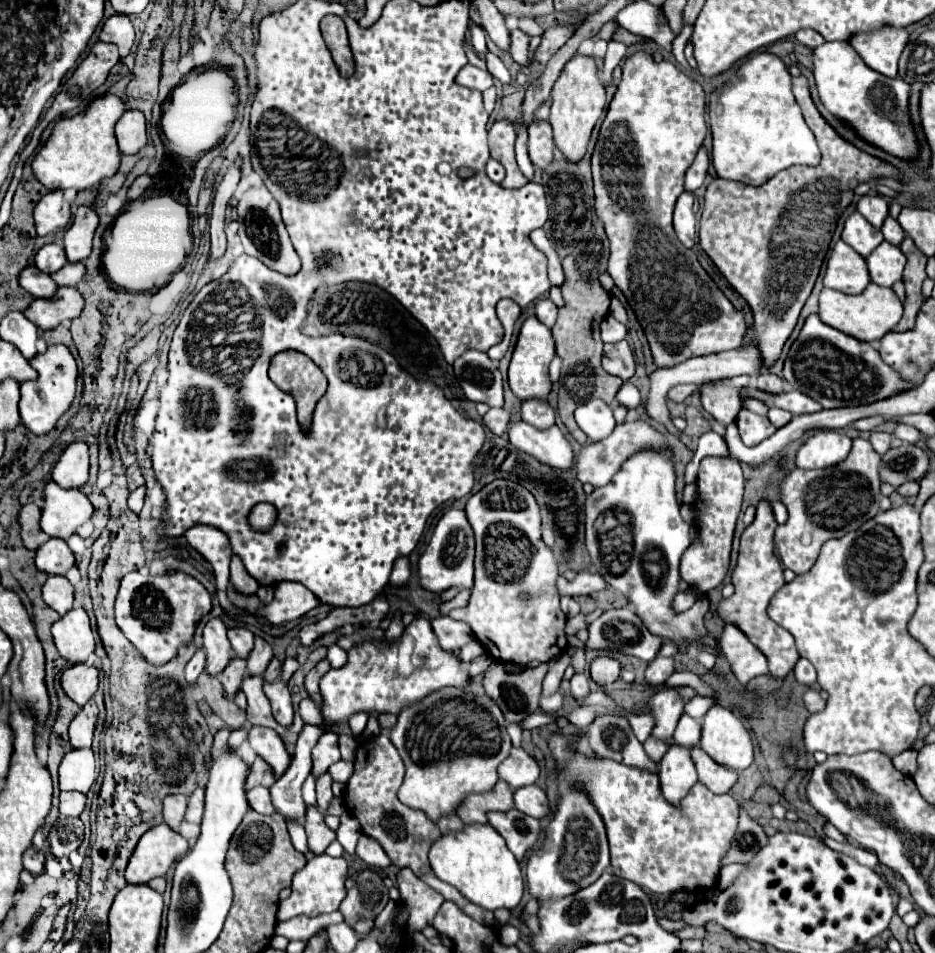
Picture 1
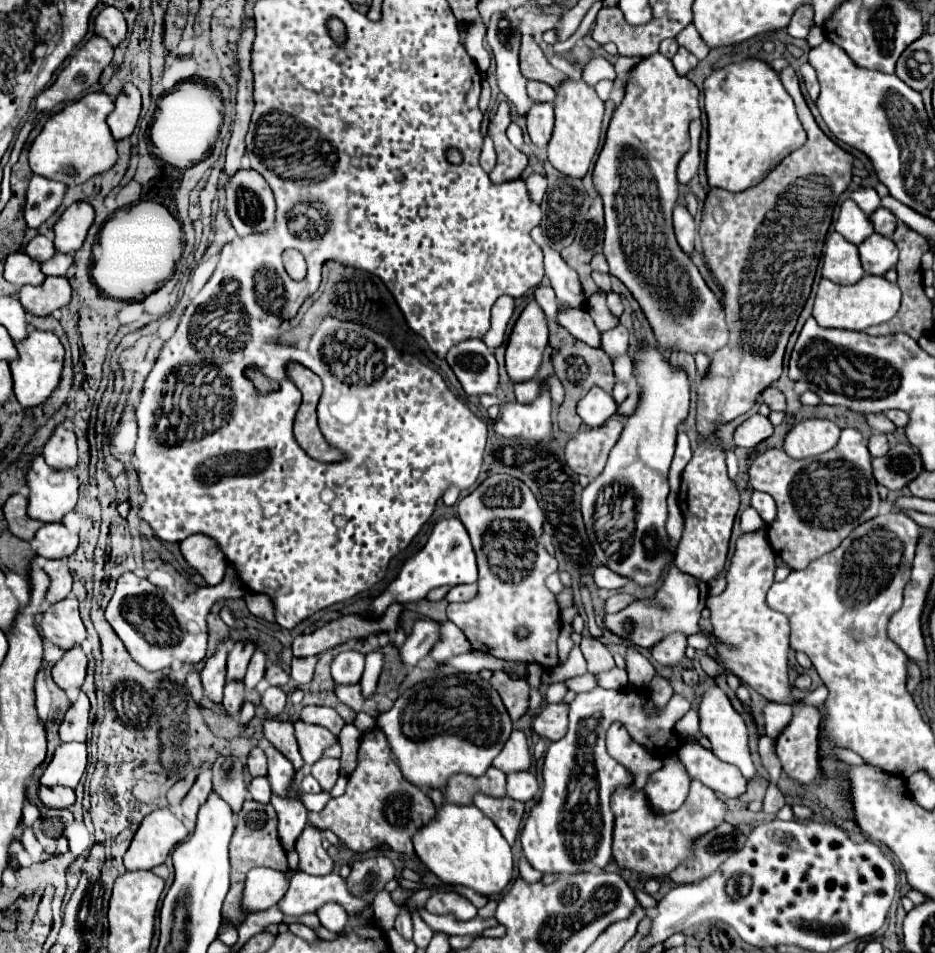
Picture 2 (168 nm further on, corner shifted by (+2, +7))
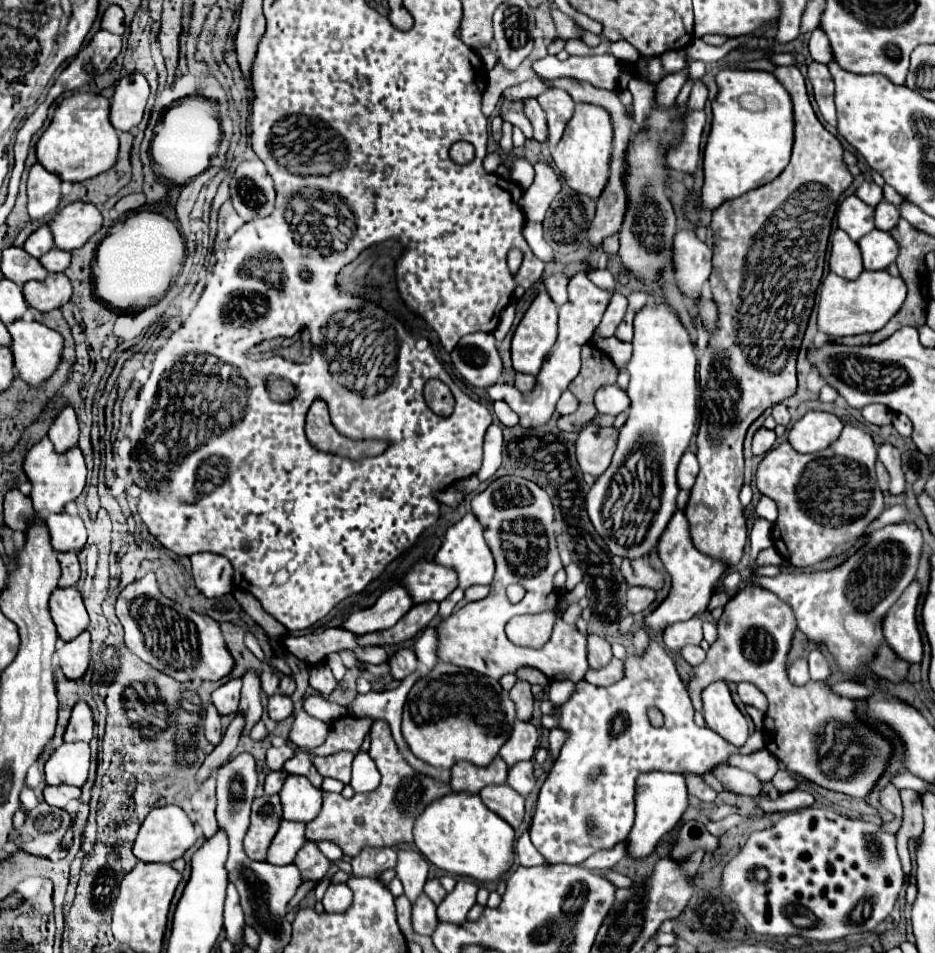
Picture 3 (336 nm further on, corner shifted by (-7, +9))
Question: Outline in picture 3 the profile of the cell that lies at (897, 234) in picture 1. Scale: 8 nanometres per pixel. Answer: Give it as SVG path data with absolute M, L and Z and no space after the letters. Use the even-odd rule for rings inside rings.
M881 201L875 207L875 227L881 231L891 231L893 225L897 225L899 219L899 209L887 201Z

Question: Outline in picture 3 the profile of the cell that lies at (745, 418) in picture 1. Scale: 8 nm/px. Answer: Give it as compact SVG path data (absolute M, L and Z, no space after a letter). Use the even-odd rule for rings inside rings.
M761 427L755 437L753 437L753 455L765 455L767 451L771 451L771 447L775 445L775 433Z

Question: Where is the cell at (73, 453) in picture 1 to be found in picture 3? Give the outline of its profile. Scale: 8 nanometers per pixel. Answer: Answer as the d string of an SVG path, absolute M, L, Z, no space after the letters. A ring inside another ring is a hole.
M71 405L63 407L59 411L59 415L53 419L53 423L49 427L49 439L53 441L53 445L59 453L77 445L79 425L77 425L77 417L75 417L75 411Z

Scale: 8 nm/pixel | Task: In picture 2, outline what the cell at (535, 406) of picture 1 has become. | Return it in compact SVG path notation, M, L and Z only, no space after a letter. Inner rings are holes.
M538 381L516 383L514 385L514 393L516 393L516 401L518 403L534 403L542 393L542 385Z

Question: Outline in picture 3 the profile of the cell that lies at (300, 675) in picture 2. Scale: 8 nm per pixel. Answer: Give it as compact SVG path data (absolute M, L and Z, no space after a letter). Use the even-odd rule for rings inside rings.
M319 663L309 669L309 685L319 693L331 693L337 687L337 681L327 663Z

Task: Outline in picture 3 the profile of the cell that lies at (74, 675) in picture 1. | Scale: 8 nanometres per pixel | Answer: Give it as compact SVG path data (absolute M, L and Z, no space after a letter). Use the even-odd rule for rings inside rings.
M83 631L81 635L77 635L77 639L67 641L59 653L61 659L61 669L65 673L67 679L79 681L89 665L89 649L91 649L91 641L89 641L89 633Z

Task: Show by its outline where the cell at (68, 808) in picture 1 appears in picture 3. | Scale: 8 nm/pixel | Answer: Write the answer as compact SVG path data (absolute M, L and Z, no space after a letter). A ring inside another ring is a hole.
M59 785L59 787L45 787L43 791L43 797L49 805L53 807L61 807L65 809L71 801L79 799L81 795L81 789L79 787L69 787L69 785Z

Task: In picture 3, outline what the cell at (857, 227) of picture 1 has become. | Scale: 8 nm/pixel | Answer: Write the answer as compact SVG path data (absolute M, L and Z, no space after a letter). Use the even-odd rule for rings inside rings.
M849 195L837 211L837 225L843 229L853 241L859 241L863 235L875 229L873 223L873 207L857 199L855 195Z

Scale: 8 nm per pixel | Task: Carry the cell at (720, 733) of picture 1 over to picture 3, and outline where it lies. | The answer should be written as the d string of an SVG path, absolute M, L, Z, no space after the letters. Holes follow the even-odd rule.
M713 681L703 689L703 719L709 729L733 745L741 745L749 737L749 725L733 703L725 681Z

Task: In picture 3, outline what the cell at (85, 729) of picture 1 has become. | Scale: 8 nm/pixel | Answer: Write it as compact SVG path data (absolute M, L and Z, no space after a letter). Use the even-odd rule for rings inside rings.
M79 701L73 707L73 713L71 713L69 725L65 729L63 741L85 741L85 743L89 743L91 737L93 737L93 715L91 715L91 709L87 707L87 703Z

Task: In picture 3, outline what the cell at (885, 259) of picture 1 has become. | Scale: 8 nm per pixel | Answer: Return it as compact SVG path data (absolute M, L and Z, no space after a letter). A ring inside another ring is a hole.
M873 229L871 233L863 235L857 241L857 245L863 255L863 267L873 271L887 269L895 261L899 251L895 239L887 231L879 231L879 229Z

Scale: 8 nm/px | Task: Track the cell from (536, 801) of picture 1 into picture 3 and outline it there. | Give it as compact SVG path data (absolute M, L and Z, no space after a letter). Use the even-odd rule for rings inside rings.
M521 761L509 767L507 775L507 785L513 787L519 795L527 797L531 789L535 787L535 777L533 777L533 763L531 761Z

